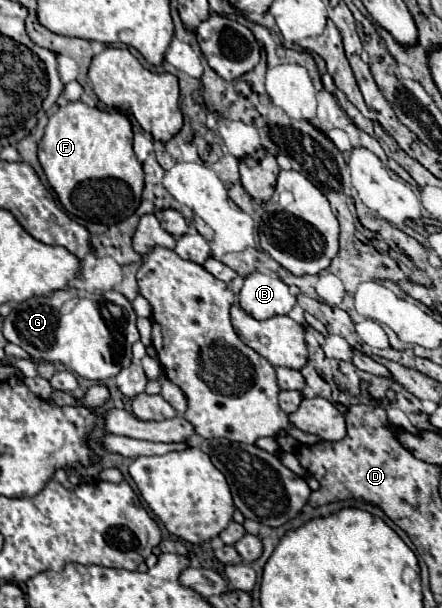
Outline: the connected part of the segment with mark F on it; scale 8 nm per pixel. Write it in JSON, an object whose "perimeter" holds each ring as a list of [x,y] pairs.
{"perimeter":[[[72,101],[60,107],[46,125],[46,133],[40,141],[38,159],[48,177],[48,183],[56,191],[58,199],[66,207],[68,215],[78,221],[94,221],[104,225],[120,223],[130,217],[138,205],[144,187],[144,171],[132,149],[132,127],[124,113],[108,113],[98,107],[88,107],[82,101]]]}

